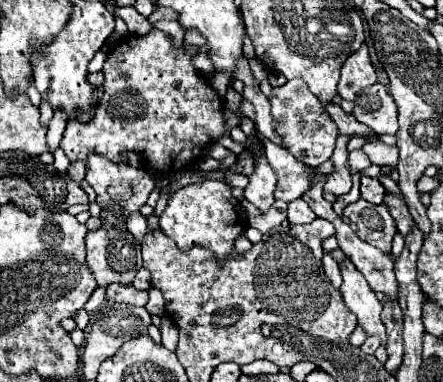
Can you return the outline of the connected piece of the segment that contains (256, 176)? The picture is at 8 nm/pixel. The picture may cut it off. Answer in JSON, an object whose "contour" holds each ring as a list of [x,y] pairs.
{"contour":[[[247,136],[245,148],[255,158],[255,170],[249,176],[249,184],[245,188],[245,198],[251,204],[255,204],[261,212],[267,212],[275,200],[273,192],[275,192],[275,184],[277,184],[277,174],[269,166],[265,152],[263,152],[263,146],[259,144],[259,140],[255,136]]]}

